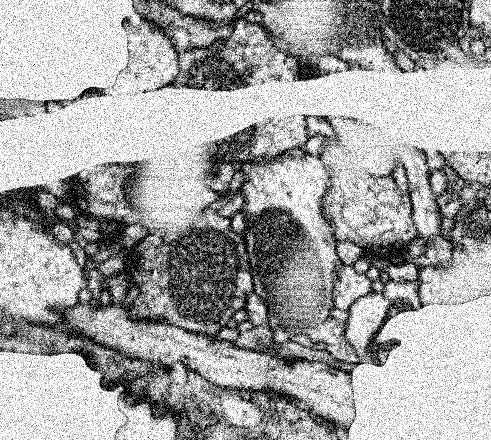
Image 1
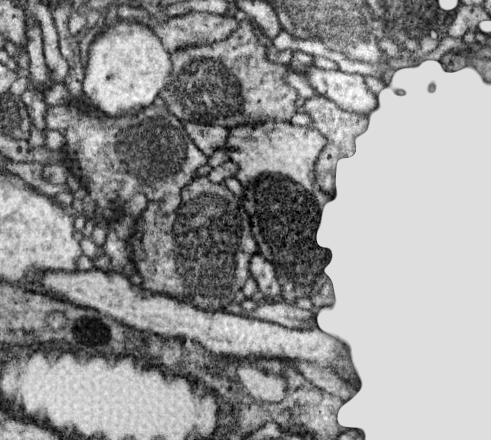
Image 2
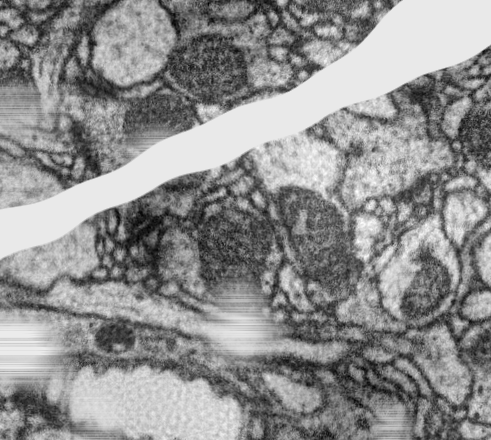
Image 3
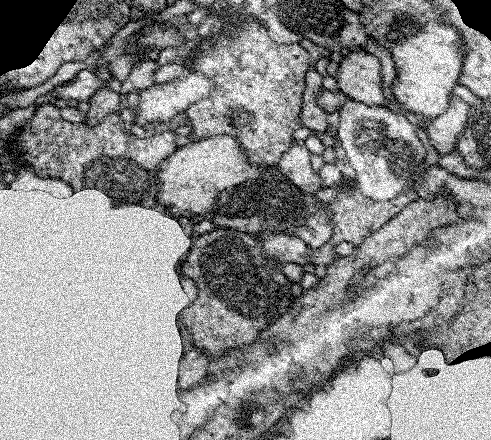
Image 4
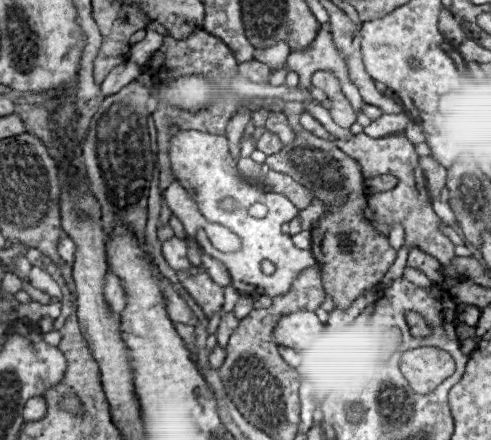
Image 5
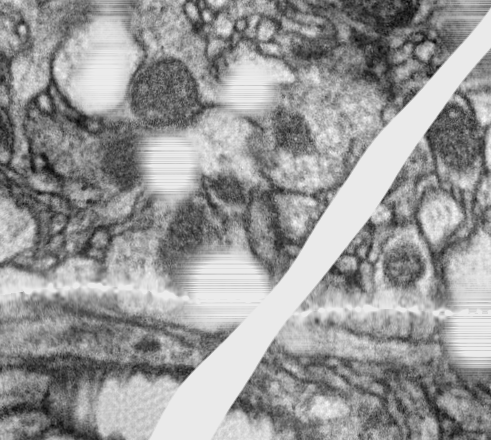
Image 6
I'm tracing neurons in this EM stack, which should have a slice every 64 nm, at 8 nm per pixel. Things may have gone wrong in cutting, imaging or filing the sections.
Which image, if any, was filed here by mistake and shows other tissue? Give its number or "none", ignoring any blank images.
5

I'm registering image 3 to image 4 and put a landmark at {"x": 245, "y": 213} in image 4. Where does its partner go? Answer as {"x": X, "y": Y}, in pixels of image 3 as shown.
{"x": 291, "y": 221}

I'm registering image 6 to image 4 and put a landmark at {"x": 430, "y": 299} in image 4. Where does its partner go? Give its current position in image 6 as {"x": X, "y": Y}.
{"x": 323, "y": 416}

